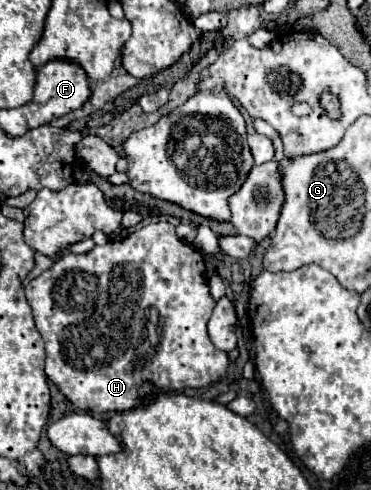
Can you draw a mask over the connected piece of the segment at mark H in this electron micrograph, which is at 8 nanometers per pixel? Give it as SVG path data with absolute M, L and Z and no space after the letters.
M167 220L155 222L155 224L145 224L137 230L133 230L127 238L123 240L115 240L115 242L107 242L105 246L95 246L89 254L79 256L79 254L71 254L65 252L61 256L55 258L53 268L45 270L41 276L33 278L27 286L25 286L25 296L33 308L33 318L37 324L39 334L45 340L45 374L47 378L61 390L61 394L73 402L75 408L81 410L89 410L93 414L105 414L105 412L127 412L133 410L137 406L143 406L147 402L147 398L139 396L139 382L149 382L155 388L159 388L163 394L175 394L175 392L183 392L185 388L207 388L213 382L221 380L227 374L229 368L229 358L227 352L219 350L213 346L213 342L209 340L207 334L207 322L211 318L215 300L209 294L209 284L205 278L205 262L203 256L189 246L187 242L181 242L175 234L175 226L169 224Z

